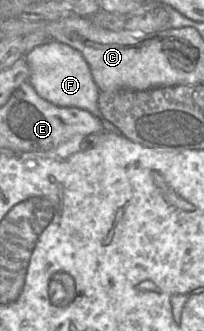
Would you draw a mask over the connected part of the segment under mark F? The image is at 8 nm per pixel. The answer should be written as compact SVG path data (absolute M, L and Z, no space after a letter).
M48 41L34 47L25 56L30 69L29 82L43 99L60 107L77 107L89 111L102 123L105 131L121 134L120 130L105 119L98 106L100 90L83 55L72 46Z

